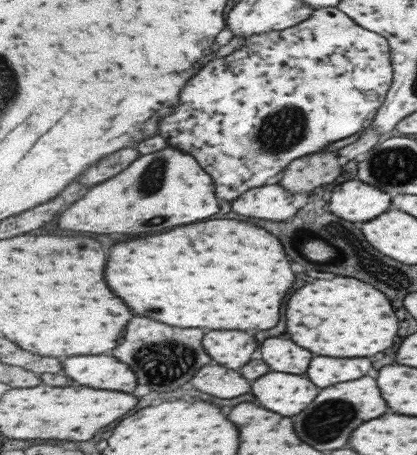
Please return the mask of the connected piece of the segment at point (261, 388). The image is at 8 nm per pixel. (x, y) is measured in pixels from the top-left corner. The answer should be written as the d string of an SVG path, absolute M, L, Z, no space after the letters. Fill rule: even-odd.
M268 373L260 377L260 383L254 381L254 395L258 401L284 417L302 413L316 397L320 389L302 375L292 373Z

